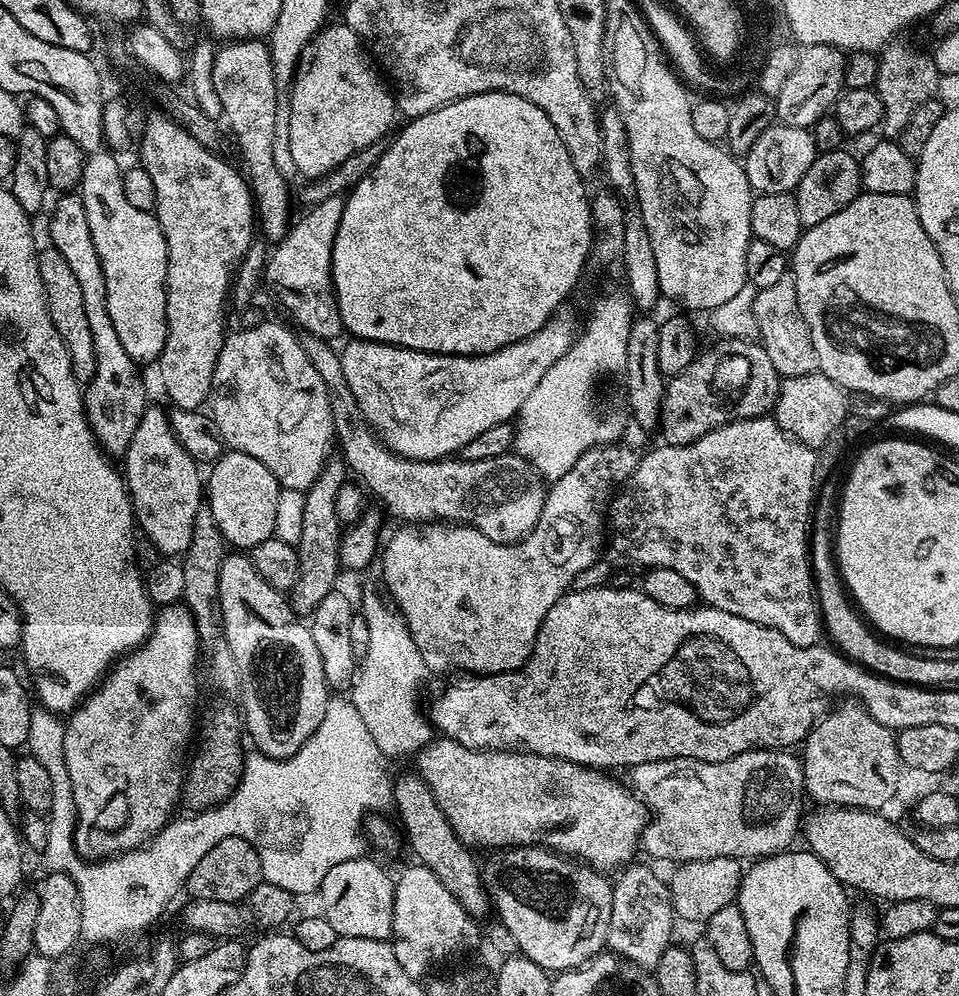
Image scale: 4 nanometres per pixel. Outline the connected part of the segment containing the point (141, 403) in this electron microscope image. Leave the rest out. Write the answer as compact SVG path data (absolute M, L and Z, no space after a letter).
M79 191L65 192L55 198L56 205L48 216L48 236L52 239L49 241L51 247L56 248L58 254L62 254L62 258L66 258L66 266L70 266L70 274L74 274L79 288L82 289L82 306L86 306L86 319L90 322L90 334L94 337L96 369L94 378L87 381L83 389L84 413L88 419L88 425L92 427L94 438L100 443L101 448L109 457L120 458L130 446L130 438L134 438L134 429L138 427L146 407L144 380L140 377L142 368L134 362L134 358L130 358L130 354L126 354L126 349L122 347L122 341L114 330L110 310L106 310L106 274L102 274L102 262L98 258L98 250L94 250L94 238L90 238L90 222L86 222L86 206L82 202Z

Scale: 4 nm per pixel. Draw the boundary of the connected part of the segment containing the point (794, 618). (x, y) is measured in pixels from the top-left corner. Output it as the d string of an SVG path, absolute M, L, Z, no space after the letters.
M771 415L735 420L718 430L710 430L705 436L686 446L661 443L659 447L641 455L634 474L630 474L628 481L613 495L610 505L610 528L612 524L612 540L616 543L617 550L625 552L634 563L644 564L645 569L665 568L683 574L690 581L690 586L694 586L697 597L707 607L726 610L726 614L738 614L738 618L746 618L746 622L758 622L758 626L778 630L782 638L790 638L790 642L794 642L794 646L799 648L821 643L820 605L816 598L810 559L810 529L814 501L818 496L818 483L814 476L815 451L795 440L793 436L785 434Z

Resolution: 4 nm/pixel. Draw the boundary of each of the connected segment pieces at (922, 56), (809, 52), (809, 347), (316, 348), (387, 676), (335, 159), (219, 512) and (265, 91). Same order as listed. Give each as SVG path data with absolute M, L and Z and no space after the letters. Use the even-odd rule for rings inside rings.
M893 42L879 53L878 78L875 91L882 102L884 116L880 120L879 131L888 138L898 138L902 130L906 130L906 122L910 122L910 114L922 106L922 102L933 99L937 95L941 74L935 68L931 55L912 44Z
M809 44L796 57L794 70L782 86L775 101L775 119L786 127L811 129L836 104L845 91L844 61L845 53L834 46Z
M785 274L774 286L757 291L754 298L754 318L758 318L758 343L766 350L770 362L774 362L774 370L781 378L817 371L818 354L814 354L810 330L802 318L802 310L798 310L798 290L794 277Z
M307 334L300 336L300 345L326 385L339 455L353 473L361 476L363 487L384 503L385 513L397 516L400 522L467 524L499 544L514 544L531 532L542 514L546 495L546 481L531 462L515 454L481 460L407 460L391 452L354 402L346 374L342 374L340 352L332 349L329 341Z
M368 592L364 605L361 608L359 605L359 615L364 616L366 626L370 626L370 650L366 650L366 658L359 661L350 698L354 706L358 706L358 715L366 722L366 730L370 730L374 742L378 742L378 750L382 750L386 758L412 758L434 736L425 713L424 716L420 713L420 687L430 669L422 662L422 654L418 654L418 646L414 646L414 638L410 638L403 616L395 607L385 604L378 593Z
M343 22L331 24L322 27L308 44L290 84L292 97L286 111L289 146L304 178L326 174L362 146L385 139L392 119L398 116L393 93L360 35Z
M225 451L219 460L211 465L210 471L206 476L206 507L210 514L214 514L214 522L218 522L218 530L222 530L225 541L233 549L250 550L258 546L258 542L266 542L266 538L274 535L276 527L274 518L278 507L278 494L280 493L280 483L258 462L258 458L250 458L250 454L241 452Z
M257 38L255 40L234 40L231 42L224 42L219 45L215 49L216 57L214 58L213 64L213 80L214 80L214 87L215 92L217 92L219 101L221 102L221 110L223 112L222 120L223 123L226 125L228 123L228 128L232 131L232 136L236 139L236 148L240 151L240 156L244 159L244 168L243 171L246 173L246 179L248 181L248 187L251 188L252 194L255 201L255 215L258 217L258 226L261 226L262 232L261 235L263 239L268 241L269 243L275 244L281 241L283 237L288 233L288 229L291 227L292 224L292 200L294 204L294 196L288 193L288 188L290 188L289 181L284 180L282 174L278 172L276 166L274 166L274 136L275 134L275 122L278 117L278 111L276 111L276 89L278 89L278 83L276 81L276 75L274 74L274 66L271 62L271 50L269 45L265 43L263 39Z

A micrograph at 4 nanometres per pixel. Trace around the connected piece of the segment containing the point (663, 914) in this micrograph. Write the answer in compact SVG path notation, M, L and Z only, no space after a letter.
M635 864L625 867L619 873L621 876L615 877L607 947L615 955L639 968L655 970L658 958L662 958L664 951L673 943L672 927L678 924L678 917L672 911L672 896L668 893L668 884L660 881L646 865Z

